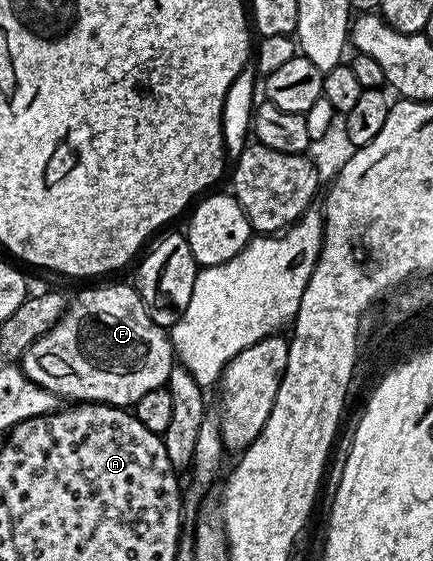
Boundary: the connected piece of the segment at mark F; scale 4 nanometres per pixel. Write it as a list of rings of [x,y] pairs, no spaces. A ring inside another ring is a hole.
[[[102,284],[99,288],[86,288],[66,305],[66,312],[58,324],[49,328],[37,342],[20,357],[24,375],[41,388],[54,392],[59,398],[74,395],[82,402],[112,404],[115,408],[132,406],[144,394],[163,387],[171,369],[176,366],[174,346],[167,329],[156,326],[146,313],[137,287],[130,284]]]

